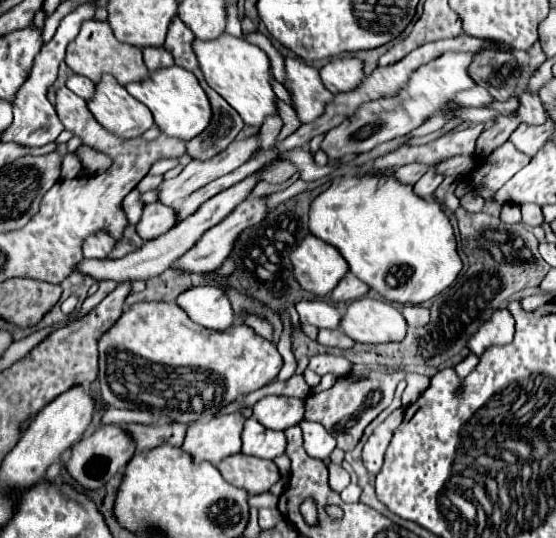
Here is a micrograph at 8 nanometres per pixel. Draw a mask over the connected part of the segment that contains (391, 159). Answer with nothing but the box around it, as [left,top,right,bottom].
[374,124,484,170]

